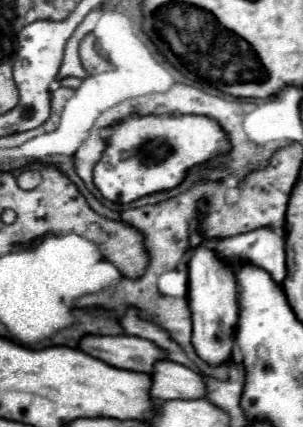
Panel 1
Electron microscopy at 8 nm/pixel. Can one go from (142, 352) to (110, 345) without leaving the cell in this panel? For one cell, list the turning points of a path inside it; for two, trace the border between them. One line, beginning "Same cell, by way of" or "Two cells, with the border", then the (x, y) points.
Same cell, by way of (138, 353)

